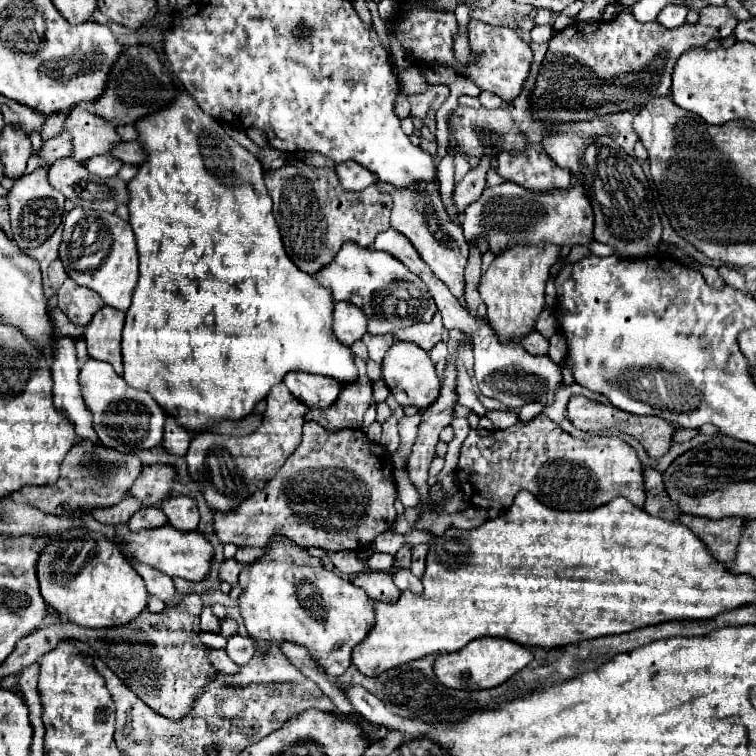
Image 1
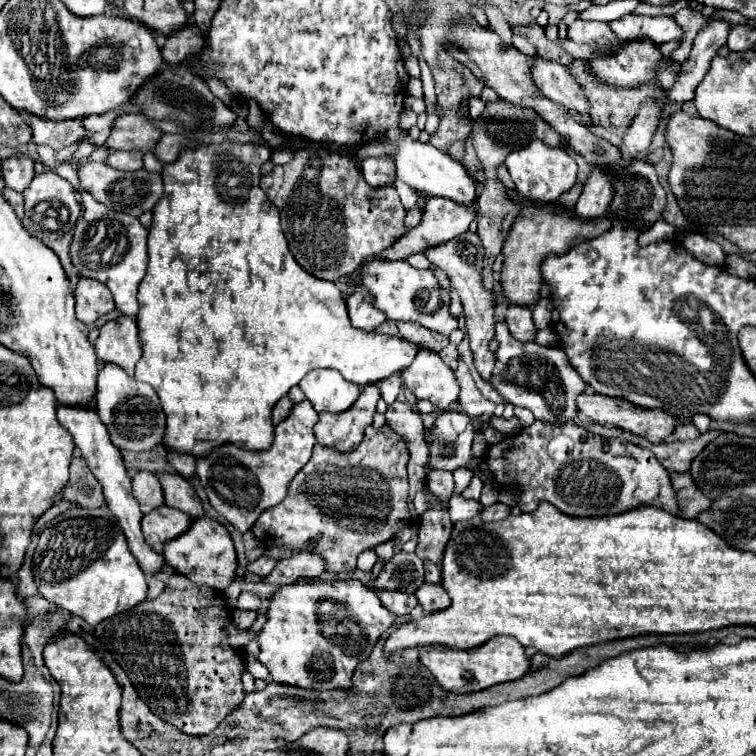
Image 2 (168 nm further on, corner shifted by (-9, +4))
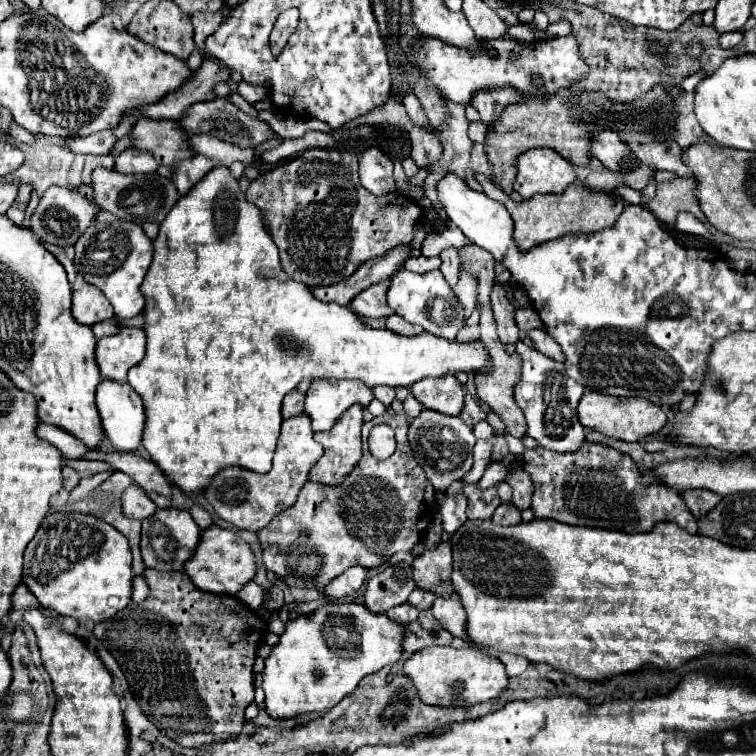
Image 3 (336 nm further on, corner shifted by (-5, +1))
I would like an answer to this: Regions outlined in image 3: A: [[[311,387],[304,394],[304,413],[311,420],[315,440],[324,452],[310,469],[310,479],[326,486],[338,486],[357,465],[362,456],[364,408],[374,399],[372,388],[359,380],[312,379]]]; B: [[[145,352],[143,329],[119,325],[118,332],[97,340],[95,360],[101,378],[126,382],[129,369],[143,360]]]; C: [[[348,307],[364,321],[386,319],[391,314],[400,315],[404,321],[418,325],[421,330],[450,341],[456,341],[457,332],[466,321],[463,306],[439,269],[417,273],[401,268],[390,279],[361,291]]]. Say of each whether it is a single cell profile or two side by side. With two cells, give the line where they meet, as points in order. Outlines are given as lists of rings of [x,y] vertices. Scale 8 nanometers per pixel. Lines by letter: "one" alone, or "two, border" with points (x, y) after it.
A: two, border (363, 408), (357, 404), (352, 405), (328, 430), (314, 432)
B: one
C: two, border (388, 280), (385, 300), (394, 313)

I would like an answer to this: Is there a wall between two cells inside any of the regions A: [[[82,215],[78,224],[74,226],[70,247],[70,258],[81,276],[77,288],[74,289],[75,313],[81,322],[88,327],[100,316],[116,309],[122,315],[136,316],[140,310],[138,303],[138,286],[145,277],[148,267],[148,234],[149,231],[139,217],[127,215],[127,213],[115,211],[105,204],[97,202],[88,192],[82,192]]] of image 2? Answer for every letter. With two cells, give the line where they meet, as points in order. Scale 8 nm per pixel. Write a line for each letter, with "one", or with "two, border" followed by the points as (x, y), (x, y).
A: two, border (81, 277), (91, 277), (100, 281), (109, 290), (116, 308)

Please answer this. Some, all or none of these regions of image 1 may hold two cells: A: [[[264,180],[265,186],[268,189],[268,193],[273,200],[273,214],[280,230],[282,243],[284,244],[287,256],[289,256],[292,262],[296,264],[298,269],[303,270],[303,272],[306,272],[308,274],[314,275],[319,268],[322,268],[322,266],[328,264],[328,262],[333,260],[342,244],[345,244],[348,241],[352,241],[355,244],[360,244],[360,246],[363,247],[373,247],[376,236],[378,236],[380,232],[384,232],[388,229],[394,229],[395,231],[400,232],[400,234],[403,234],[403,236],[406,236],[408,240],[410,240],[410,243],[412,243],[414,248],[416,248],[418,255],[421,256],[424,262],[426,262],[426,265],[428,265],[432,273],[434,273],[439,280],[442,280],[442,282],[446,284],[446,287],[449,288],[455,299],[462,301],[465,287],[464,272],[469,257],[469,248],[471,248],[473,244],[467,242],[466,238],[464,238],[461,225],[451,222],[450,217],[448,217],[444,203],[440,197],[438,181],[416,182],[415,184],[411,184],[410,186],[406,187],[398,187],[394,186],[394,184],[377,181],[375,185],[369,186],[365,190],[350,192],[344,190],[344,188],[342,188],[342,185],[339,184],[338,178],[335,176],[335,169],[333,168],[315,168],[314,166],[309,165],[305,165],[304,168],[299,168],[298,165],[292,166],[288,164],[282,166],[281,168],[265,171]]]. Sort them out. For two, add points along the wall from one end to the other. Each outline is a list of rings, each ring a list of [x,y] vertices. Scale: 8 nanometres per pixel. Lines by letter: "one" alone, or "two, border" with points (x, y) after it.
A: two, border (374, 185), (390, 199), (392, 204), (388, 219), (391, 228)

